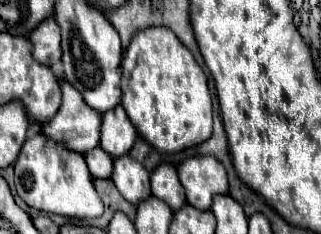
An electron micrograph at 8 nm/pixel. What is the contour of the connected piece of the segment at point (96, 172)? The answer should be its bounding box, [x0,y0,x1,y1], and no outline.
[84,146,114,178]

